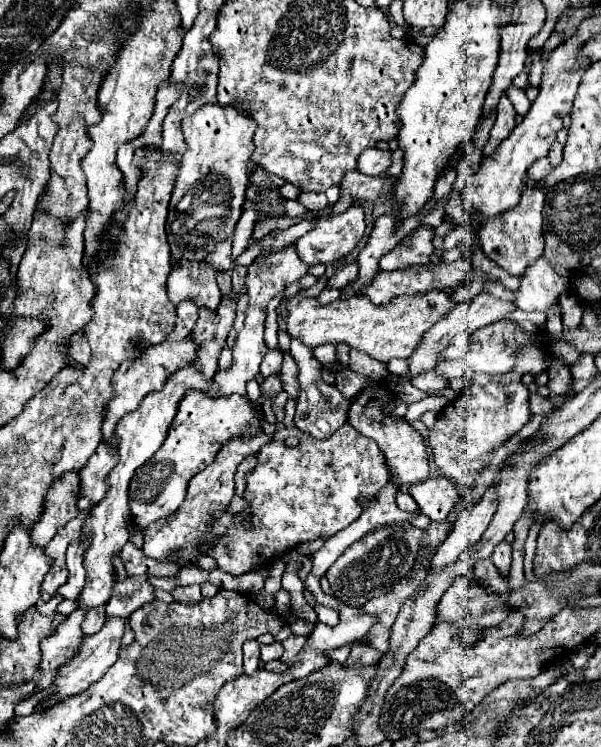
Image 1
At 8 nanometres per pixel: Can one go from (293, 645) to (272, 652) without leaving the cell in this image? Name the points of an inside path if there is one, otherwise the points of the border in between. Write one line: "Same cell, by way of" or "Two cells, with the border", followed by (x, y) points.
Two cells, with the border (280, 660), (284, 652), (283, 643)

